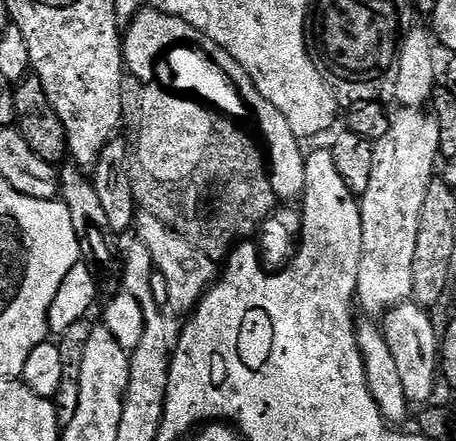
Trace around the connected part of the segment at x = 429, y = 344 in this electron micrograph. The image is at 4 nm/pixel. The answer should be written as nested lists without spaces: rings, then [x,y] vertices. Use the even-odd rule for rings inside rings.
[[[415,303],[397,305],[385,314],[382,319],[384,338],[390,347],[390,355],[394,355],[394,363],[398,366],[398,375],[402,378],[402,387],[406,390],[406,399],[413,405],[424,407],[429,404],[432,392],[438,385],[440,367],[440,343],[438,325],[428,318],[429,310]]]

